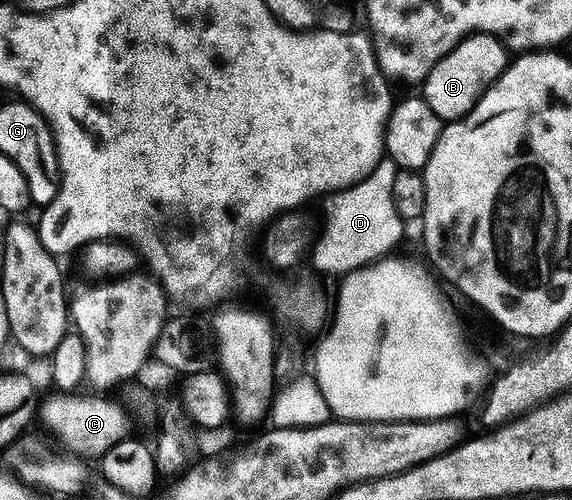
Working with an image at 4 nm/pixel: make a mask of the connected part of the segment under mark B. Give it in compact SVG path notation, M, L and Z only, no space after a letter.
M474 32L462 42L458 42L458 46L454 46L454 50L443 56L434 66L434 70L430 70L428 77L422 81L422 99L428 103L430 110L434 110L434 114L438 114L440 121L461 120L484 97L486 90L504 73L509 63L510 52L501 37L486 32Z

